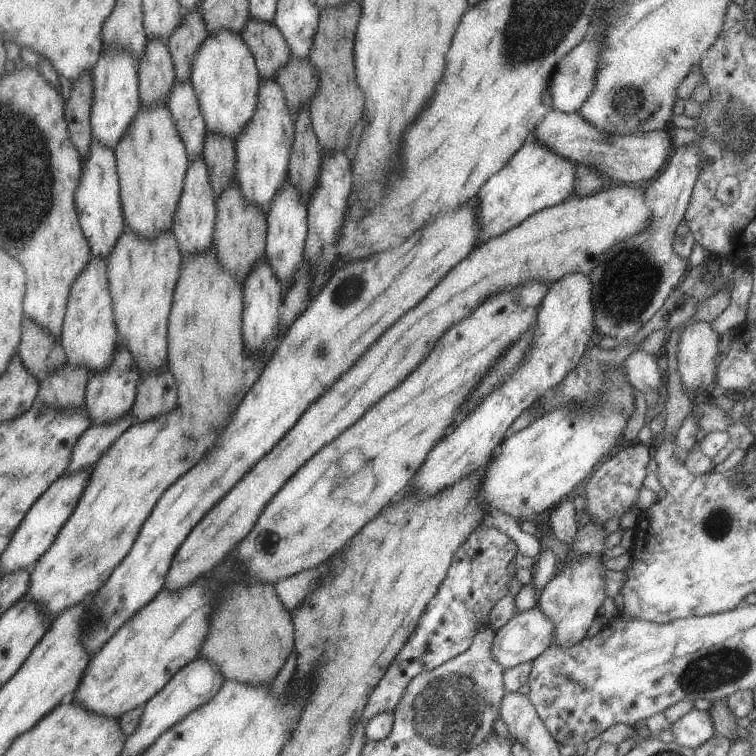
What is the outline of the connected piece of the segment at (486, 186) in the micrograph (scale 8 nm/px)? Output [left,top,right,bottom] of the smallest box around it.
[473,138,575,248]

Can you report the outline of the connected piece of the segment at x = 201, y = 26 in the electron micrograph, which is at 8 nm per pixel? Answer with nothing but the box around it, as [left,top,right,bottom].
[166,8,207,80]

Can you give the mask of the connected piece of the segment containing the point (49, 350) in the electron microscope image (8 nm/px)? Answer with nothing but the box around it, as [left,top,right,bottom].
[16,316,66,380]

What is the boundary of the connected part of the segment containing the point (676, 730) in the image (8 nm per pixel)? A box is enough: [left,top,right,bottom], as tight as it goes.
[670,708,714,750]

